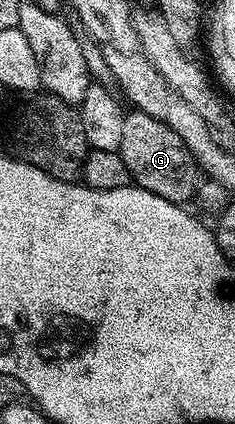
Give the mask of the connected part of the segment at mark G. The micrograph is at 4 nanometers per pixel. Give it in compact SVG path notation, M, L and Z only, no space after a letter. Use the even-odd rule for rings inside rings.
M136 108L124 112L121 147L117 151L125 159L125 167L129 167L132 182L140 189L161 195L161 199L169 199L175 205L183 205L196 196L201 173L195 157L185 147L181 135L161 123L161 119L153 119L153 115L145 115L145 111Z

